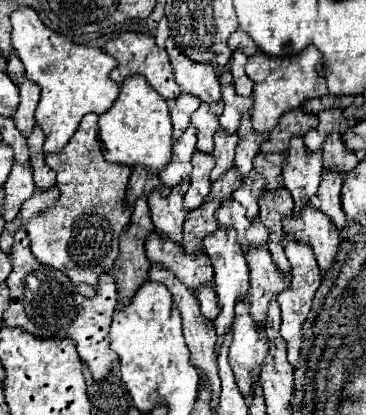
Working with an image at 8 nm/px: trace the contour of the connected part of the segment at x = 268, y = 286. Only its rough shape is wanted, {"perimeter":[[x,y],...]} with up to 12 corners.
{"perimeter":[[250,248],[250,316],[264,328],[270,300],[288,288],[268,248]]}

